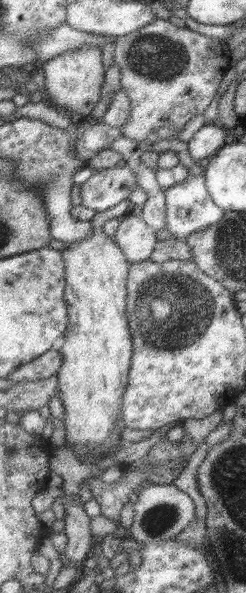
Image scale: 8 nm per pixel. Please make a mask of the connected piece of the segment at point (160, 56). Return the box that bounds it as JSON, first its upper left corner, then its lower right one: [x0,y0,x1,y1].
[115,19,230,143]

